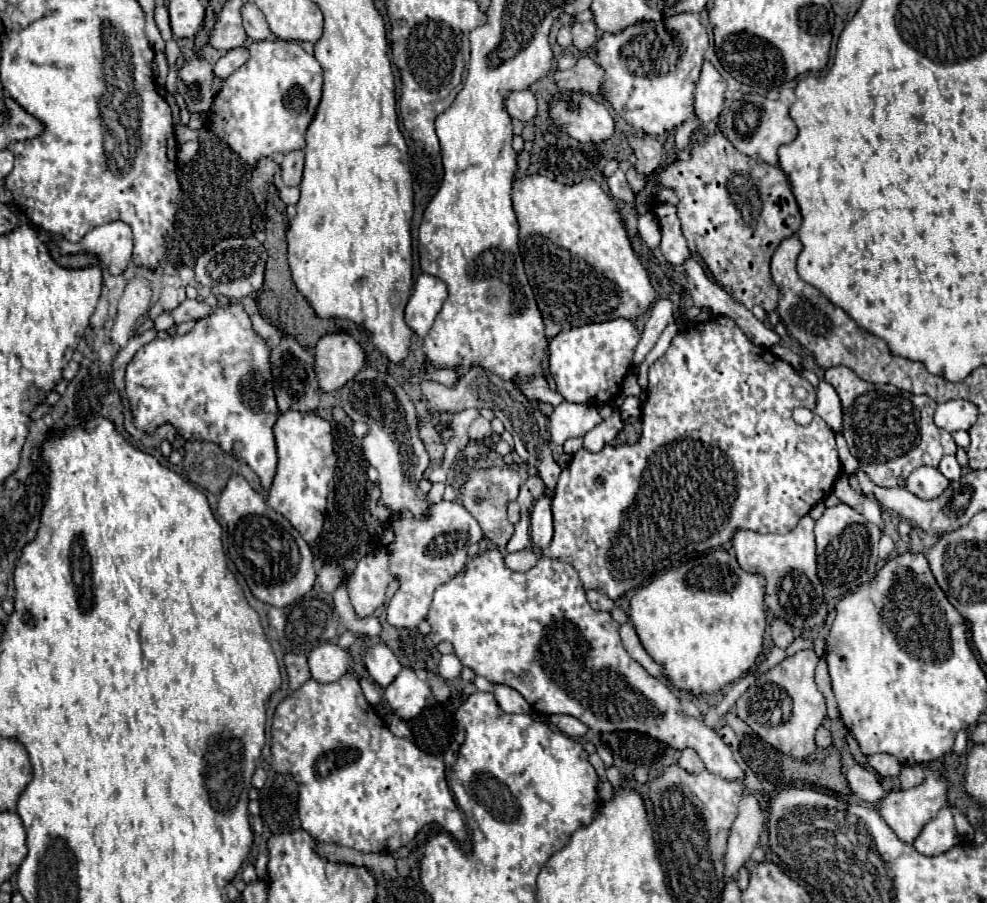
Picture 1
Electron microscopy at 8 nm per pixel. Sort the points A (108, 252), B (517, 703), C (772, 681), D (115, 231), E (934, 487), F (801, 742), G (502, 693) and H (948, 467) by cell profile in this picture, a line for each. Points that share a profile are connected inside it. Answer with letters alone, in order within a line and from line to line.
A D
B G
C F
E
H

